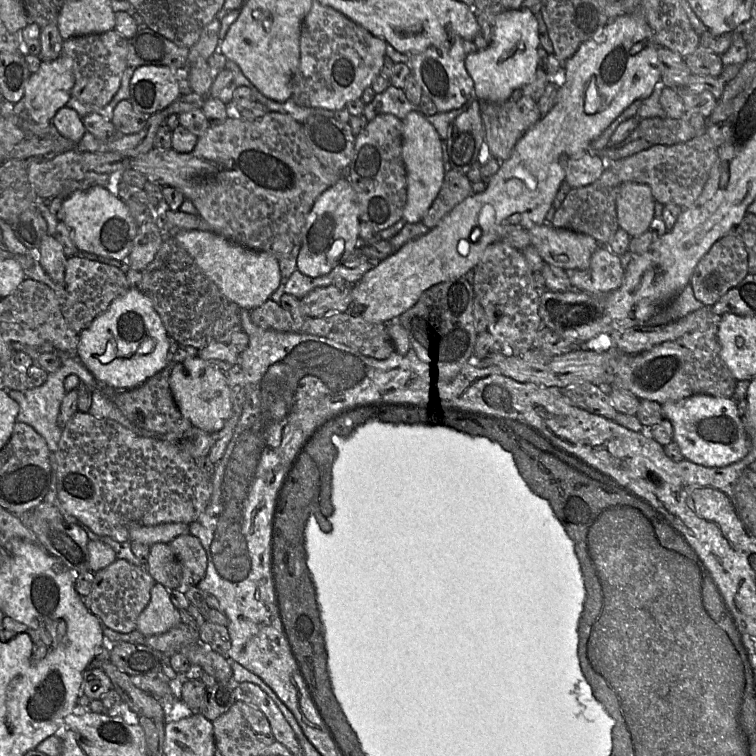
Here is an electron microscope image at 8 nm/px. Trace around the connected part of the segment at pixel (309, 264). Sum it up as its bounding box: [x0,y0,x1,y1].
[297,175,359,277]

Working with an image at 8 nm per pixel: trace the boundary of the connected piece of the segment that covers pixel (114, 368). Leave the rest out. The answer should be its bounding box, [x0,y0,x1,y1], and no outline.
[78,288,169,390]

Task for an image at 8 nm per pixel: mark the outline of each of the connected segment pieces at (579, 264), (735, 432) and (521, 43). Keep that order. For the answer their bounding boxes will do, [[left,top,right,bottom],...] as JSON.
[[526,223,600,271],[661,395,750,467],[465,8,539,102]]

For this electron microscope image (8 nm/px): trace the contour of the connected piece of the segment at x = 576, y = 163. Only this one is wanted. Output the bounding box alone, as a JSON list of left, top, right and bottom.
[565,151,606,188]

